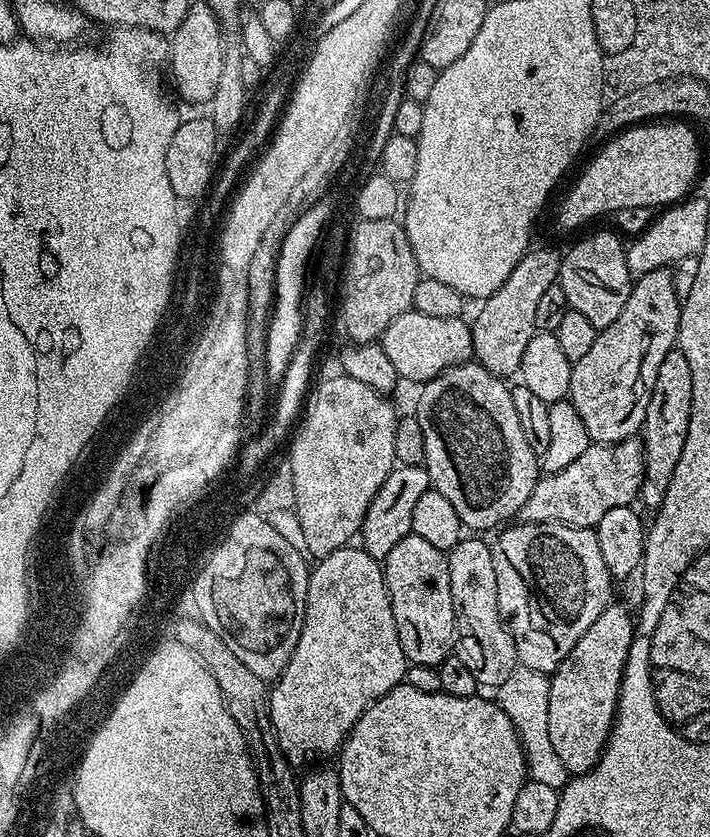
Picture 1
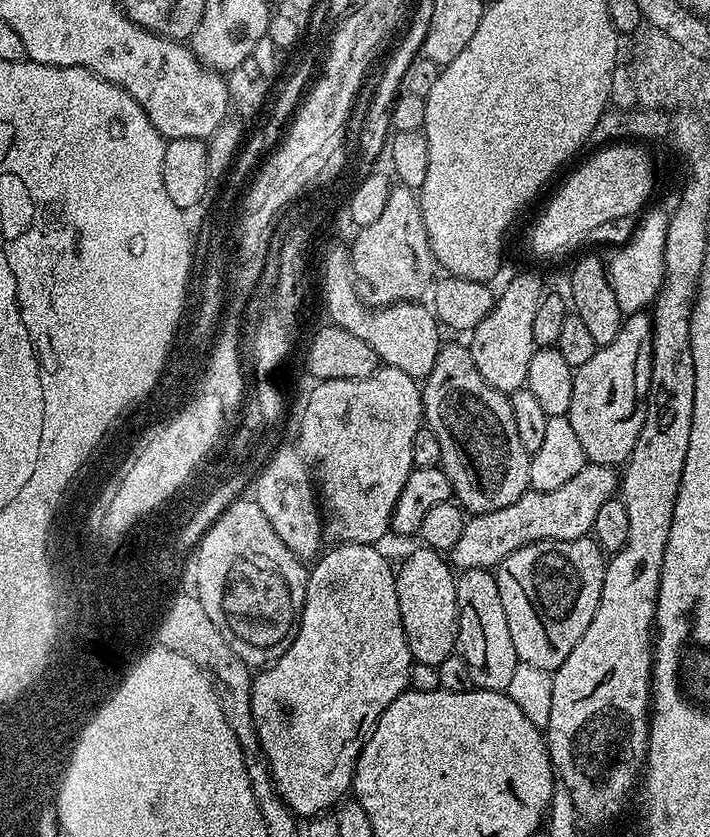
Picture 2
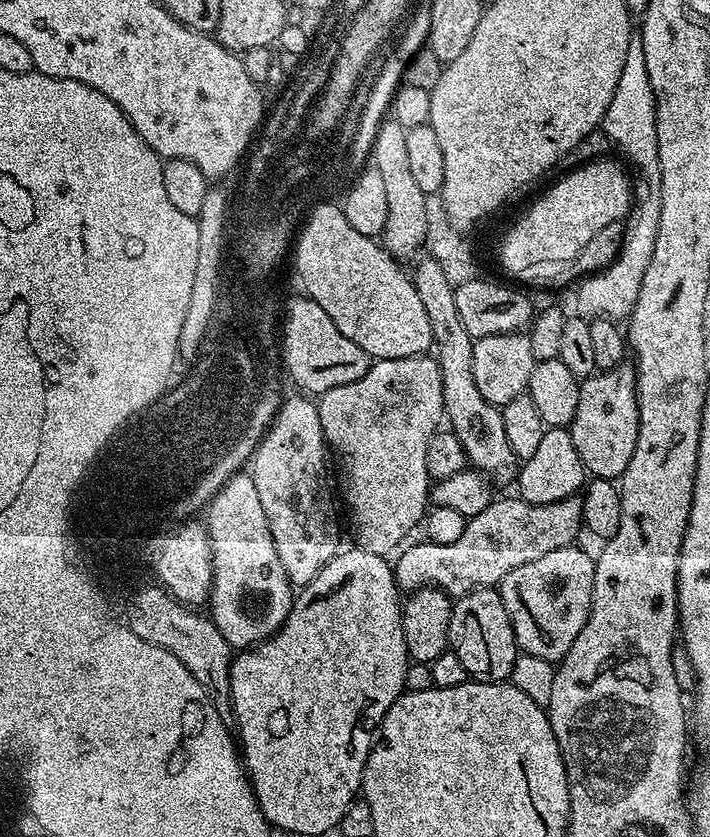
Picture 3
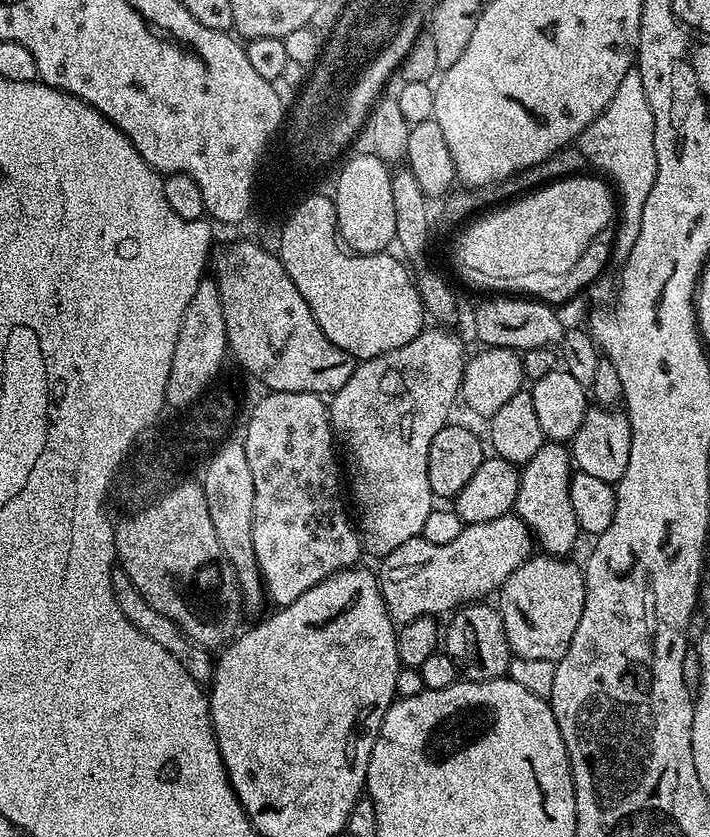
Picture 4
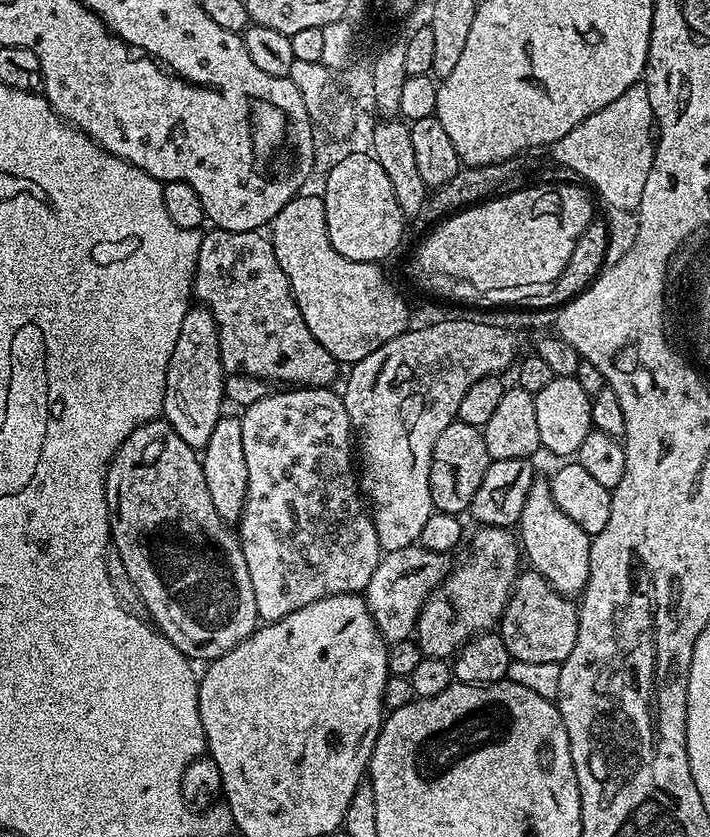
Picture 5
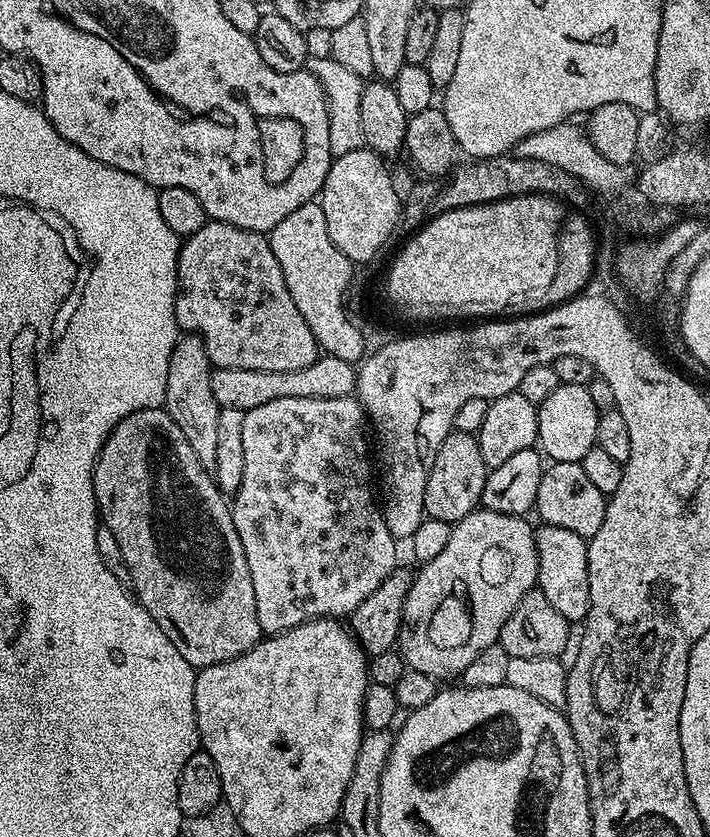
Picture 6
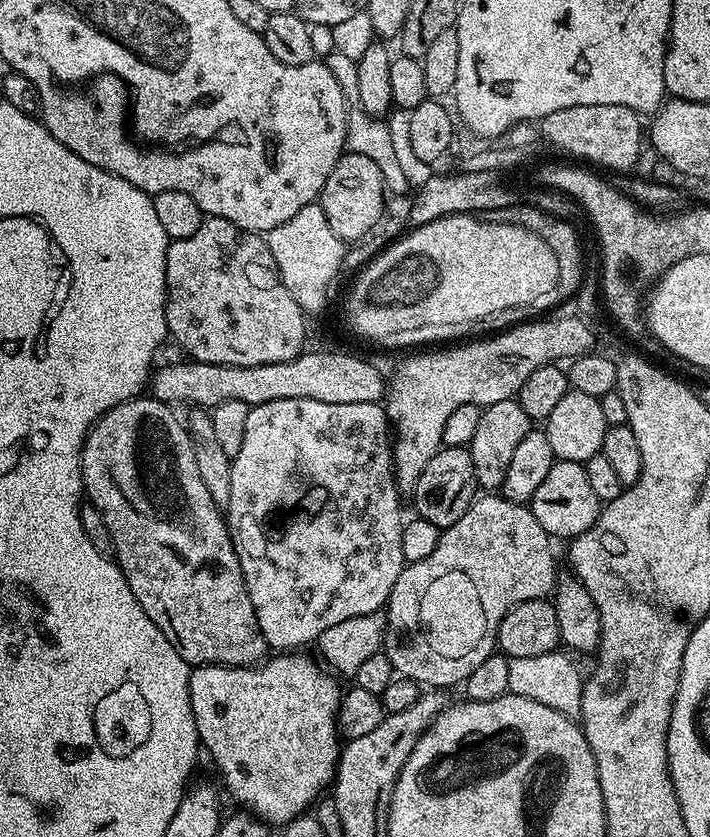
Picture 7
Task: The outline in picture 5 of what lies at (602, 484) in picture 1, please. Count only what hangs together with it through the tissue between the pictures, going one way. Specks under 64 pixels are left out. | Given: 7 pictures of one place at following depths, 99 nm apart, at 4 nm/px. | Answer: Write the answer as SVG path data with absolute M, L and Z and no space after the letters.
M419 543L381 555L362 595L374 618L374 626L380 631L385 644L397 644L415 633L416 622L426 598L449 574L448 560L449 557L445 553L426 550L421 548Z

